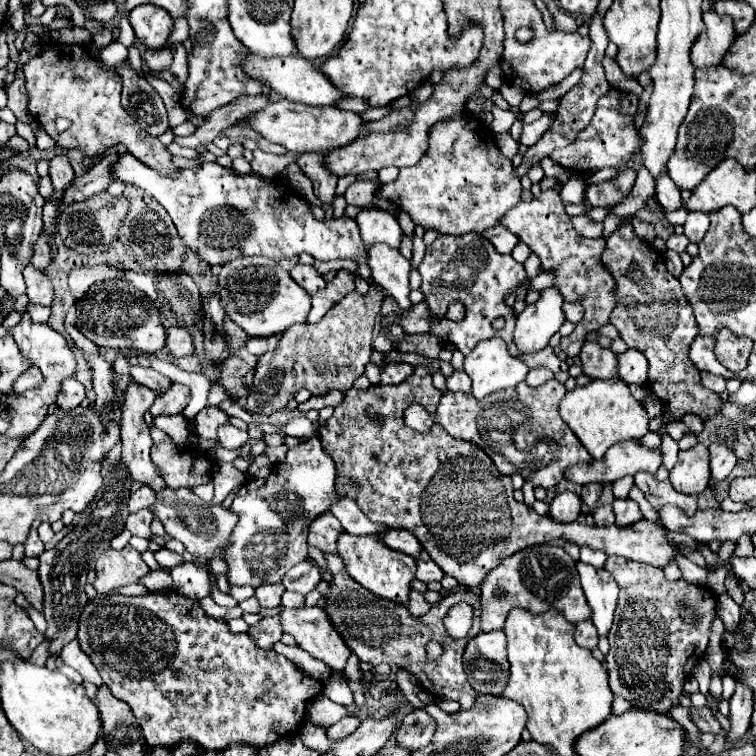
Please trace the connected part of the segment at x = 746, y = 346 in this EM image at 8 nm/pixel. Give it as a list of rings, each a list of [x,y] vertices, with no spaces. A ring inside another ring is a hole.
[[[728,329],[716,337],[716,357],[728,371],[742,371],[748,365],[750,349],[750,339],[736,339]]]

